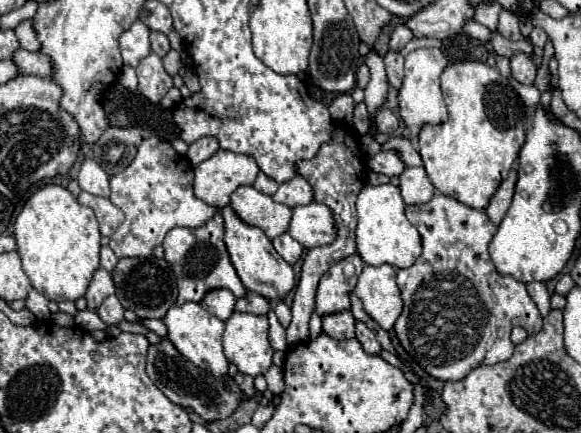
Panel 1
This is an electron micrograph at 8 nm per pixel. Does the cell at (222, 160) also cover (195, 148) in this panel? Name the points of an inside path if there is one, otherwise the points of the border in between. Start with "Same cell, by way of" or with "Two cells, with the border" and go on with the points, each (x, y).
Two cells, with the border (194, 166), (199, 165), (199, 163), (202, 163), (203, 161), (209, 159), (209, 157), (215, 155), (215, 153), (217, 153), (217, 151), (220, 148)

